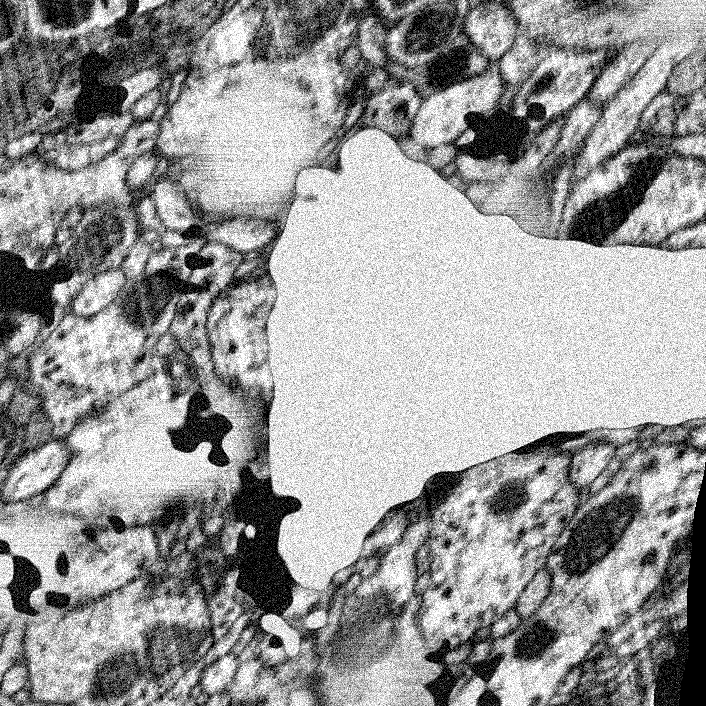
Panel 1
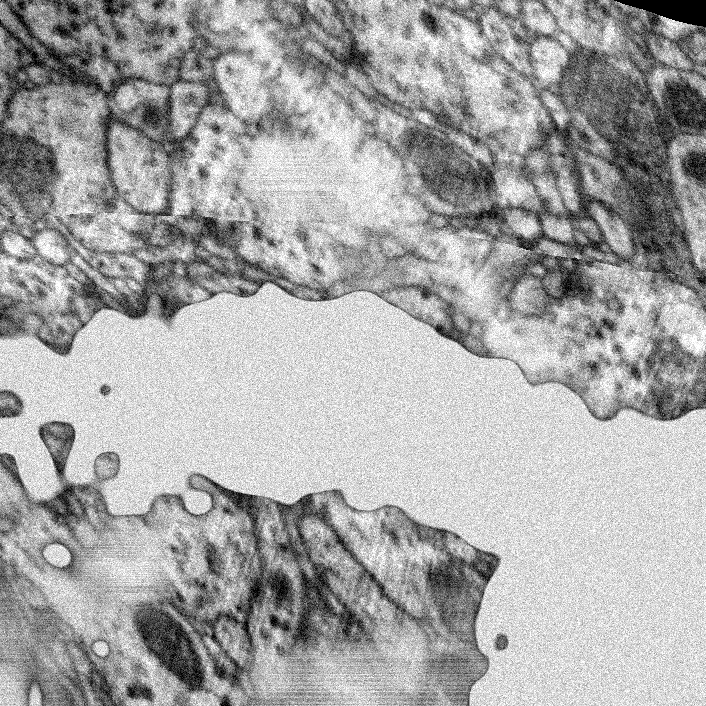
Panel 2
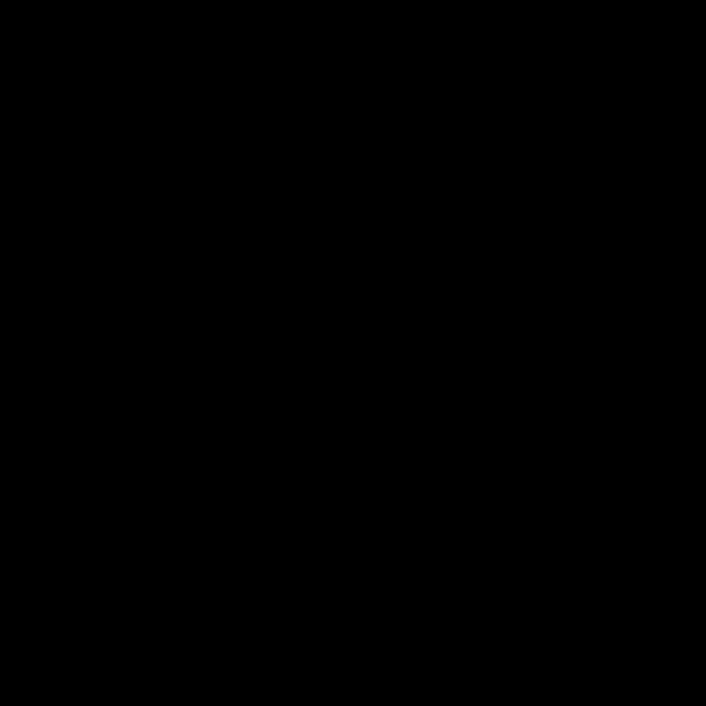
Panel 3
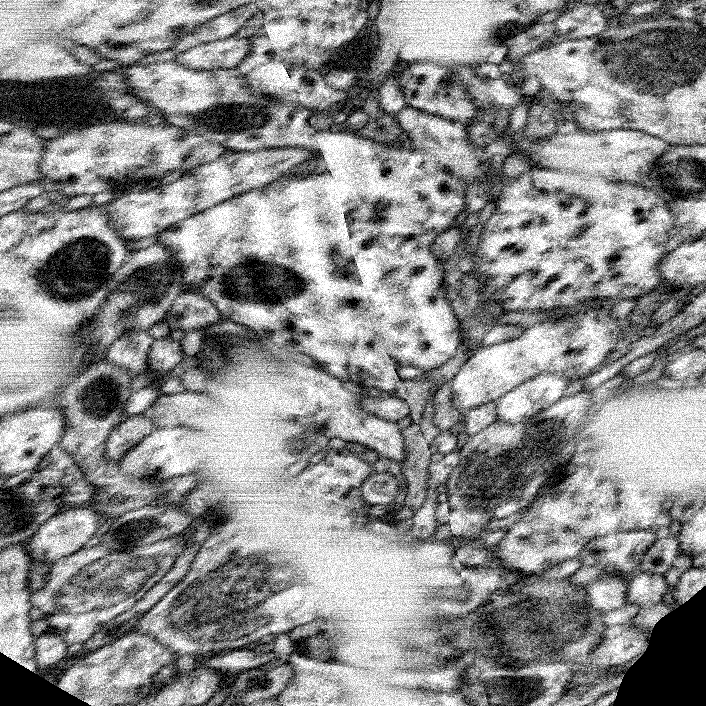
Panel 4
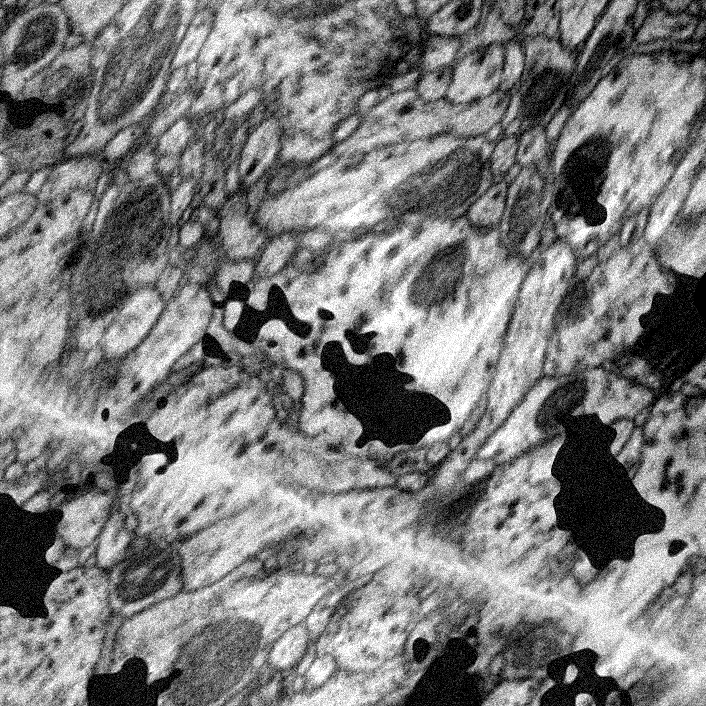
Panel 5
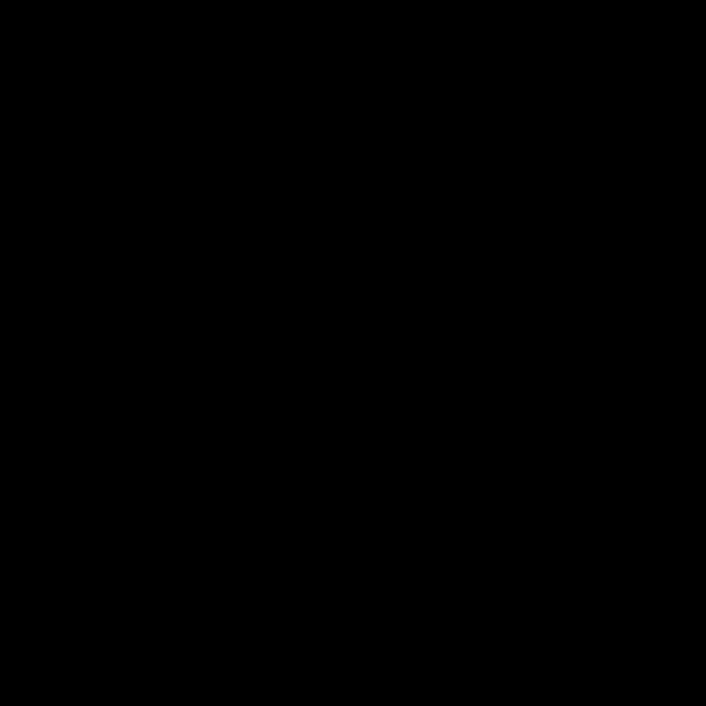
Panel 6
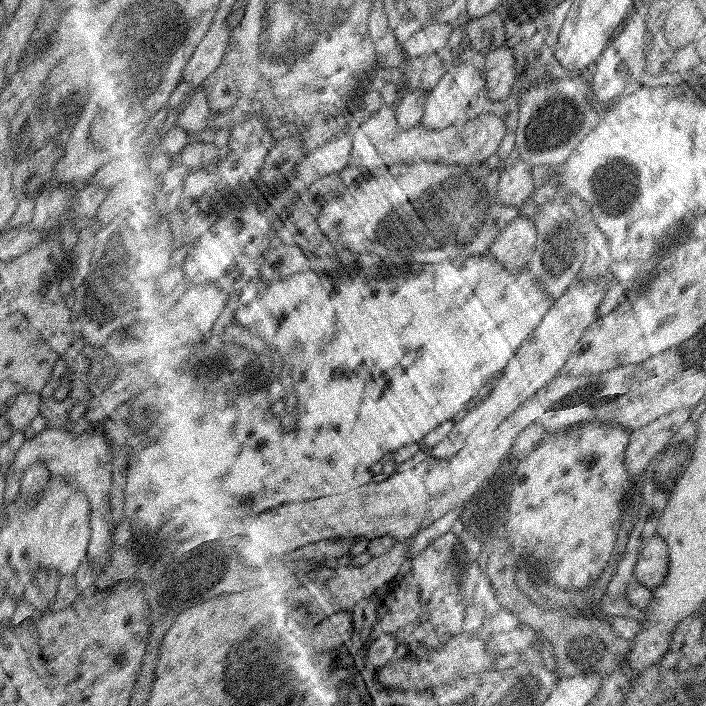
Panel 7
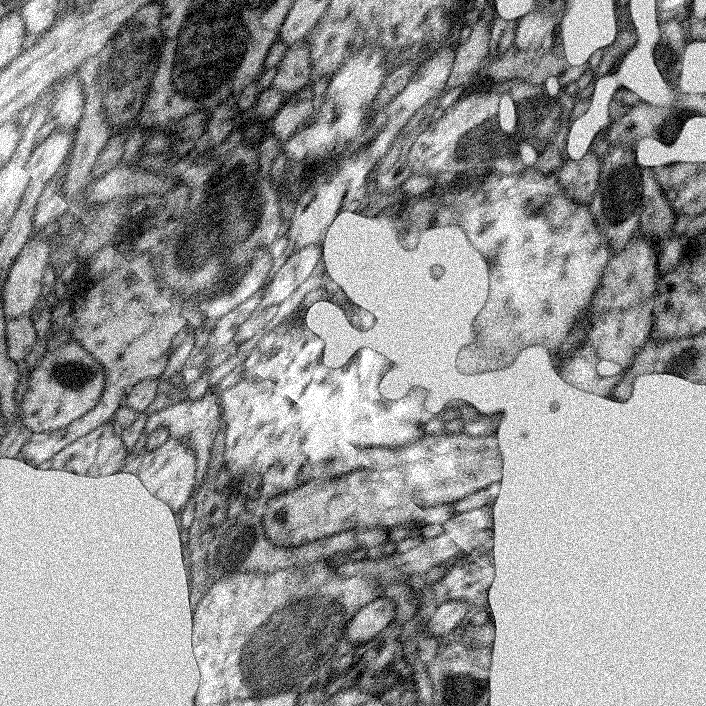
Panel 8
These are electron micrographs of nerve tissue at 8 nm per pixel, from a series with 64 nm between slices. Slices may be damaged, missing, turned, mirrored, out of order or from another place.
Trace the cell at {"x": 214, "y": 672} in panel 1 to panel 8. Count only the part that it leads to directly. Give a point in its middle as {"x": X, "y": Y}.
{"x": 375, "y": 617}

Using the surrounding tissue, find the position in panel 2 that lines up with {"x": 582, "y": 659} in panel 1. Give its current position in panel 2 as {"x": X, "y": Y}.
{"x": 53, "y": 610}

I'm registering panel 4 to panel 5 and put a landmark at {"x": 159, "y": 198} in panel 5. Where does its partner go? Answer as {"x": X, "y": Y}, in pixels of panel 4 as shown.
{"x": 455, "y": 486}

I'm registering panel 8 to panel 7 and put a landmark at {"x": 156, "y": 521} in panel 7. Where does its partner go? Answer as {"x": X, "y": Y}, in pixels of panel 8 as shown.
{"x": 244, "y": 466}

